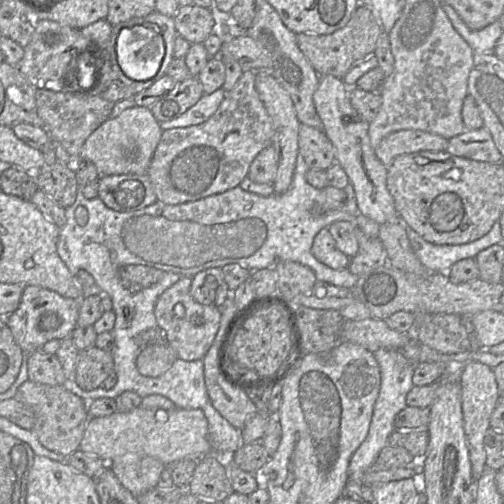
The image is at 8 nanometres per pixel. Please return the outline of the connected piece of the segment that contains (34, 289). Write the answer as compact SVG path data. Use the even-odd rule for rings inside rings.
M24 286L18 308L5 320L17 344L23 352L29 354L41 350L48 341L63 340L70 336L77 326L79 300L63 297L55 291L36 286Z

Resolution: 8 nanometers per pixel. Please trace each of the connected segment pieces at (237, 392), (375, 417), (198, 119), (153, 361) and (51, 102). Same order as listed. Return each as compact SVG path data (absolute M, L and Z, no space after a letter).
M229 299L228 303L219 309L221 311L220 327L212 346L202 359L205 386L213 407L232 426L241 430L248 419L258 410L247 393L239 387L230 384L219 370L217 356L220 341L226 325L236 308L233 301Z
M379 349L374 352L374 356L380 367L381 386L374 405L368 435L355 451L349 463L349 479L355 483L361 483L362 474L375 463L380 451L386 447L388 437L395 430L395 417L407 406L407 394L414 386L412 378L415 365L406 359L400 351Z
M223 87L215 92L203 95L200 100L176 119L159 123L163 131L185 128L206 122L218 109L225 97Z
M167 342L155 343L143 347L136 359L136 367L143 376L158 377L165 373L177 359L175 351Z
M37 89L35 93L37 114L51 139L58 141L72 158L78 158L87 138L107 119L115 106L114 102L100 96L84 93L56 92Z

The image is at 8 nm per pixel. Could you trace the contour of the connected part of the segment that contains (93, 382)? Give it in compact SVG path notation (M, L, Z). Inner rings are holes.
M93 346L79 351L75 382L84 390L94 390L114 371L111 352Z

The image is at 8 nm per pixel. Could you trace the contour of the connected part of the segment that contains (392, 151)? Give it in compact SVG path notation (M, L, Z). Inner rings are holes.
M400 130L384 137L374 148L376 157L388 166L396 157L419 151L445 151L448 139L421 130Z

